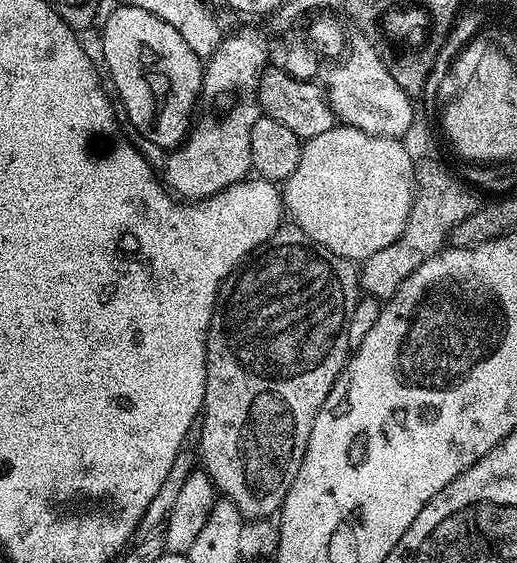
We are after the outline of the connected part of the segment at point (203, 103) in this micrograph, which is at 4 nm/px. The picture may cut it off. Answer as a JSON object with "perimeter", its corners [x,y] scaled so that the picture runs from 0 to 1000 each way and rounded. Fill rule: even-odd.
{"perimeter":[[[472,50],[451,64],[435,62],[418,91],[400,101],[383,197],[356,254],[323,272],[313,297],[315,325],[350,357],[395,355],[482,311],[487,298],[484,231],[507,204],[489,165],[503,149],[503,131],[520,107],[515,71],[511,75],[495,50]]]}

